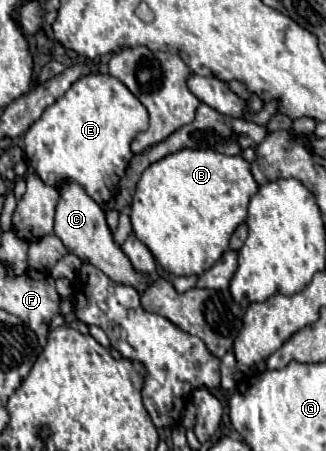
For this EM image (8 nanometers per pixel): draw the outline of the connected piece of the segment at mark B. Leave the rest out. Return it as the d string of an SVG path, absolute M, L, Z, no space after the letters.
M181 149L149 165L131 201L131 223L157 263L171 275L201 275L229 247L233 231L245 223L247 205L257 193L249 163L213 149Z

